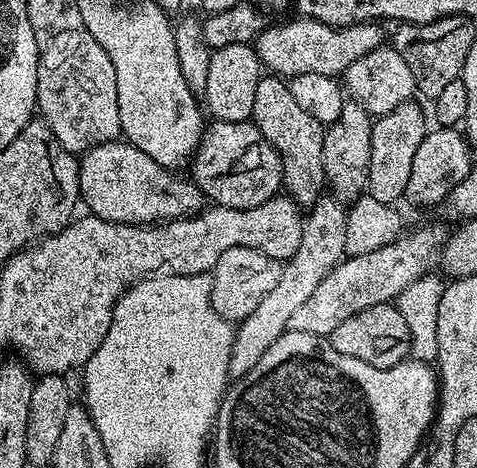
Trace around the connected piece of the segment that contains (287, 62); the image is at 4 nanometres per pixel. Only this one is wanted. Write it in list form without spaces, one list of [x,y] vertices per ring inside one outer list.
[[[295,16],[294,21],[284,21],[281,25],[269,28],[252,43],[261,66],[269,74],[287,79],[302,73],[326,75],[339,78],[358,60],[363,53],[381,48],[386,41],[386,33],[376,23],[359,25],[327,25],[318,19]]]

